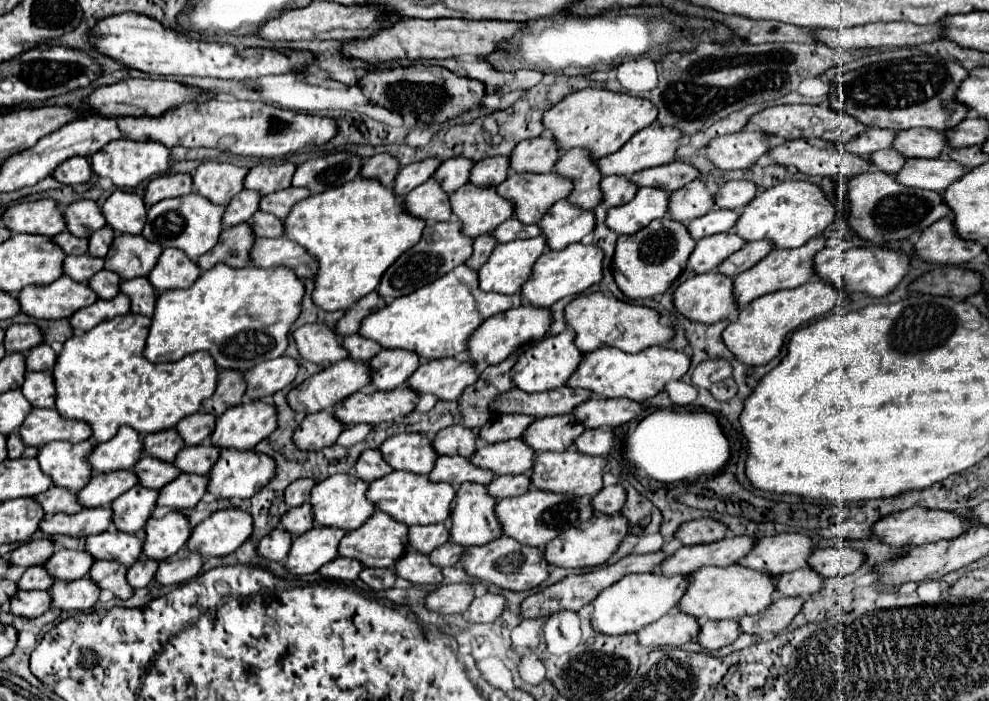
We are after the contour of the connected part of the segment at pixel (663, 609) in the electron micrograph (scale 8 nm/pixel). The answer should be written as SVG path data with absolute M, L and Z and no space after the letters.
M651 571L651 573L631 573L617 581L615 585L603 589L599 597L593 601L593 615L591 623L597 631L607 633L607 635L619 635L619 633L633 633L643 629L645 625L657 621L671 609L675 609L685 595L689 587L689 575L673 575L667 577L663 573Z

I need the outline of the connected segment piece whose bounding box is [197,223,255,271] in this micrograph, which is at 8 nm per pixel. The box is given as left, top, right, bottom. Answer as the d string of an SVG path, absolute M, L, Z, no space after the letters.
M251 223L235 225L221 233L219 243L211 251L201 255L197 265L201 267L201 271L207 271L221 261L229 267L247 267L251 263L253 245L255 245L255 233L251 229Z

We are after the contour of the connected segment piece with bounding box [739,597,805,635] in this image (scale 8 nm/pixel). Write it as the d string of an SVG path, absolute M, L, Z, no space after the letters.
M781 597L767 611L743 617L739 621L741 631L751 635L779 633L789 627L793 617L803 609L803 603L805 603L803 597Z

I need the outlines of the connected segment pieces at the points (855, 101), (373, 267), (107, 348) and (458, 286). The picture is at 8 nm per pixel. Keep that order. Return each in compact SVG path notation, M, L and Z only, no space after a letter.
M933 55L881 61L865 65L857 71L841 73L829 91L829 103L835 111L857 117L867 127L911 129L937 125L935 131L953 129L961 123L969 109L957 101L959 85L967 79L967 69L959 61L943 61Z
M355 177L355 181L347 181L347 185L329 189L327 193L311 195L303 201L299 201L291 213L287 215L285 223L285 237L305 247L319 263L319 273L315 277L315 291L313 301L325 309L325 311L337 311L337 309L349 309L355 305L361 297L377 289L383 273L415 243L419 243L421 233L425 229L425 221L419 217L413 217L407 213L403 197L395 195L393 189L381 185L377 179L365 179Z
M129 313L125 317L115 317L109 321L99 323L91 331L85 331L77 337L69 337L63 343L63 351L57 357L53 379L57 387L57 403L55 409L67 419L81 419L87 421L93 429L93 439L97 443L105 443L115 437L121 425L131 425L141 435L157 433L163 429L175 427L183 417L193 415L201 409L201 403L215 393L217 387L217 363L211 353L191 353L175 363L151 363L143 357L143 347L149 335L151 317Z
M459 265L445 277L439 277L439 281L403 295L387 307L371 313L371 317L365 317L359 333L379 341L385 349L409 349L427 359L457 357L469 347L471 335L483 321L519 305L519 295L481 291L479 273L467 265Z

